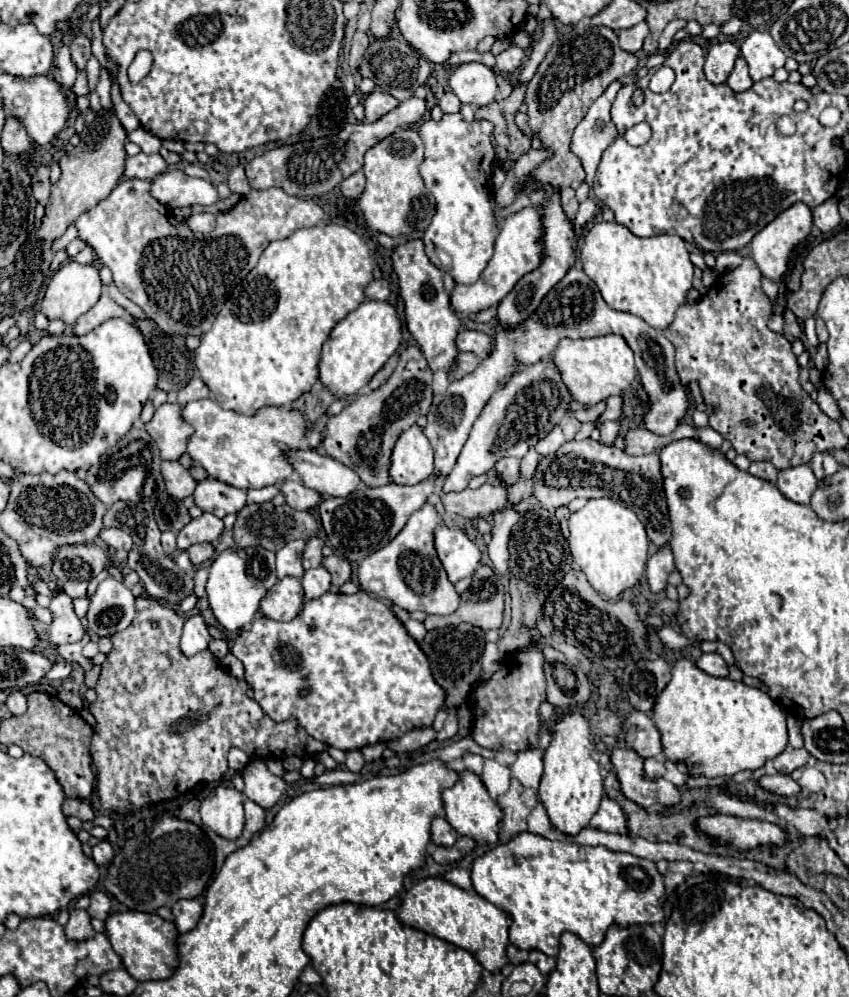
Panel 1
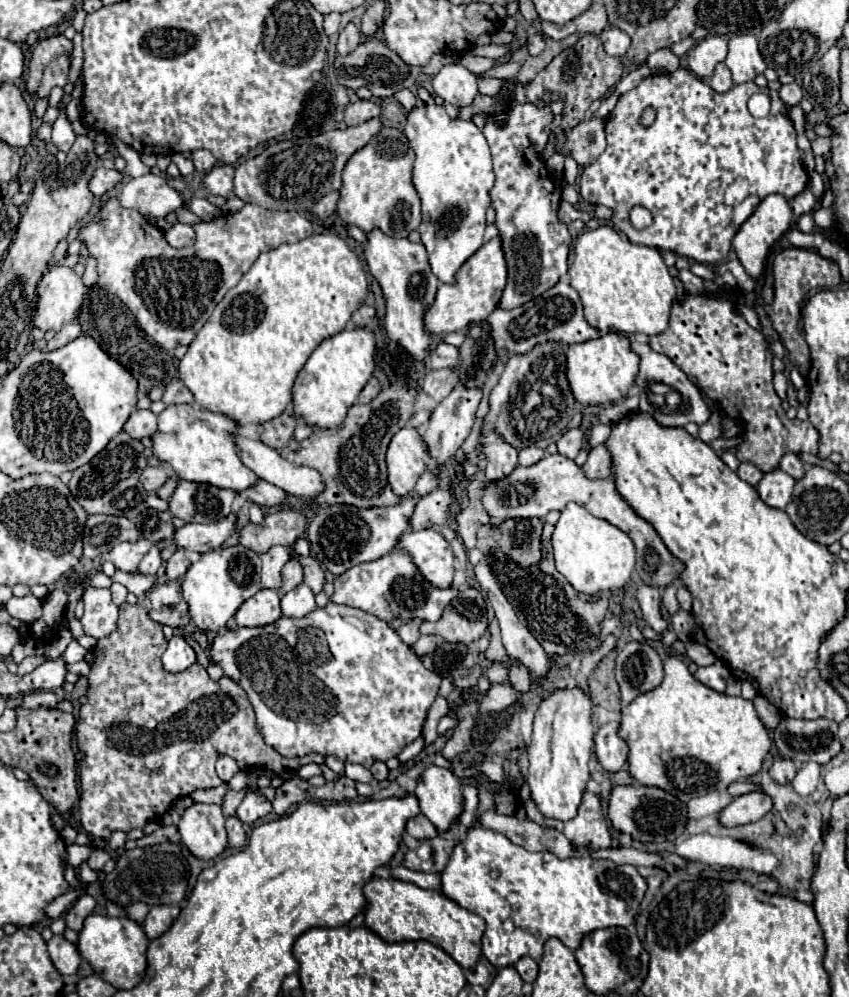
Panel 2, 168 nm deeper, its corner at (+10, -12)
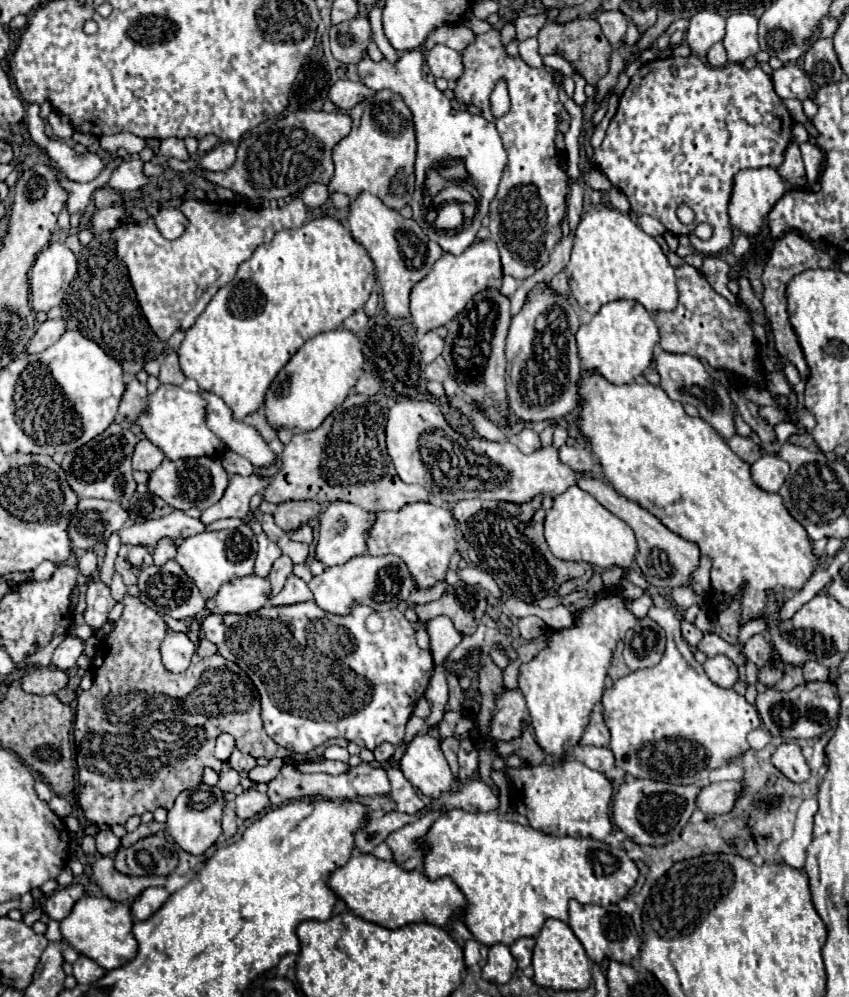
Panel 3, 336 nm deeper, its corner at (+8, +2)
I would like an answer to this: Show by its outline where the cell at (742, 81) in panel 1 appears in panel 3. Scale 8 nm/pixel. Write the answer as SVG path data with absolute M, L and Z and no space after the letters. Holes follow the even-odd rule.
M716 42L716 44L714 44L710 50L708 50L706 60L708 60L712 66L716 66L716 68L720 68L720 66L728 64L728 58L726 58L726 52L724 52L722 42Z

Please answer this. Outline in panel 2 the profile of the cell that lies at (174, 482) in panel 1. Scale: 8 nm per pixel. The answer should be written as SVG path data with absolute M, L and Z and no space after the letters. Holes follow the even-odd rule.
M148 466L144 472L142 472L142 476L140 476L140 482L142 482L142 486L148 490L148 492L156 492L158 488L162 488L164 486L164 482L168 480L168 470L166 468L152 468L152 466Z

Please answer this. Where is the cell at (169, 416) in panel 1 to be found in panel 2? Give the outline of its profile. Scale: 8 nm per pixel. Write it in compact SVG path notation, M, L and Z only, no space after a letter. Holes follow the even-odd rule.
M134 410L124 426L124 432L136 440L152 438L158 432L158 416L150 410Z

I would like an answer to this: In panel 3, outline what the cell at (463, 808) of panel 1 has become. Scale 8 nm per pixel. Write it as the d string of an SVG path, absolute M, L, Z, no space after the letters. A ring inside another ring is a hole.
M416 734L400 758L400 770L412 786L428 798L438 798L452 788L452 772L440 750L440 742L430 734Z

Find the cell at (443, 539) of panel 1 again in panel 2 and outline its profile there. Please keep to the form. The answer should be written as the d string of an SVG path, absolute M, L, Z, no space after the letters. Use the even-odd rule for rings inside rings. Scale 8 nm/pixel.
M432 528L410 532L400 538L398 548L404 548L412 556L416 568L430 584L450 588L454 578L454 554L442 534Z

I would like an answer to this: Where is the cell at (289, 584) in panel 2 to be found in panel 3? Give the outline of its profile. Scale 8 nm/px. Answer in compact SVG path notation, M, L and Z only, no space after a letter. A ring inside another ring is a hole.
M280 556L280 558L274 562L274 566L272 566L270 574L268 574L268 580L270 580L270 584L272 584L270 596L276 596L276 594L282 590L286 578L292 574L292 566L294 566L294 564L292 564L292 560L290 560L288 556Z

